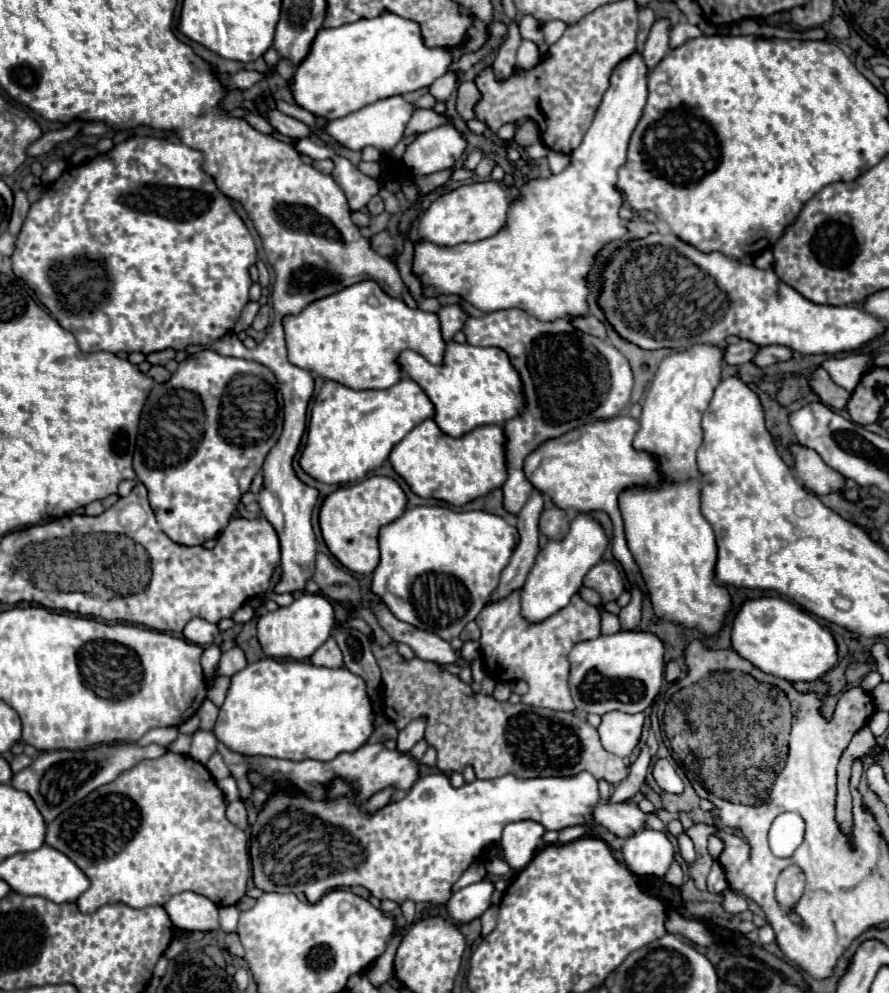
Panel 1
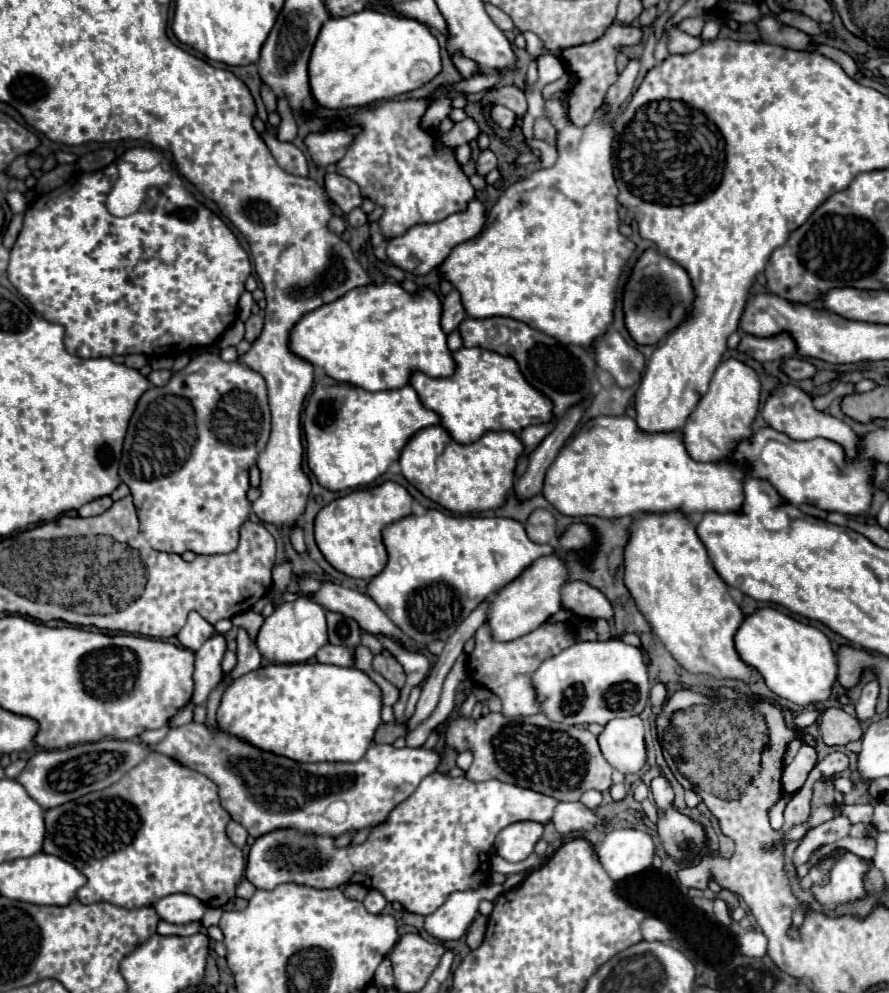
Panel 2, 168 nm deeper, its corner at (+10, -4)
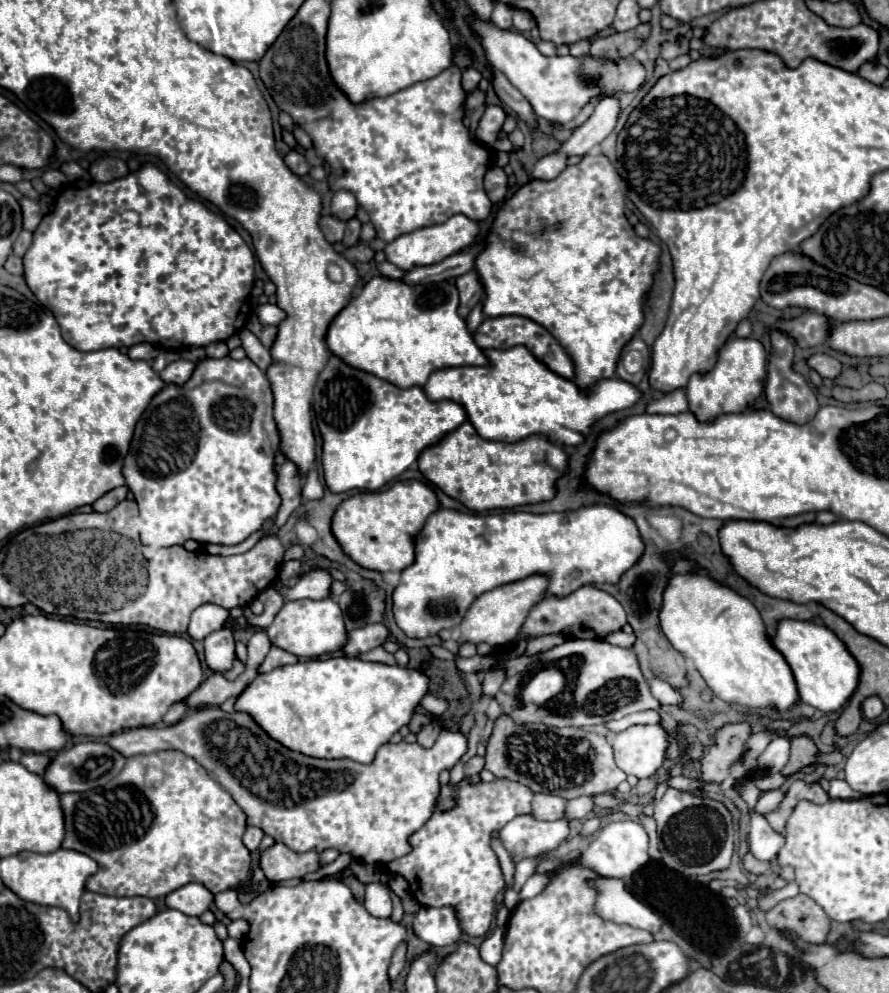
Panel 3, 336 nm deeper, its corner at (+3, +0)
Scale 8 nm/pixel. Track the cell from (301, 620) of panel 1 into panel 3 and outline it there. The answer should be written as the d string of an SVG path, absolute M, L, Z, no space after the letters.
M334 599L286 601L284 607L274 617L274 623L266 629L266 633L272 641L272 645L296 655L298 659L314 659L324 653L338 651L346 643L342 611Z

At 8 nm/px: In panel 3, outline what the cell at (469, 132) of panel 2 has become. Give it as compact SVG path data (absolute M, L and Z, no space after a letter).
M488 105L486 111L482 113L480 121L478 121L478 129L476 129L476 139L480 143L484 143L486 147L494 147L496 143L496 137L500 133L500 127L506 119L506 113L502 111L502 107L494 107L494 105Z

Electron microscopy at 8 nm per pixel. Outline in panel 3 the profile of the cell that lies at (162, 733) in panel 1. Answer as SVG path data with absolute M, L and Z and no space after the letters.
M174 703L174 705L170 707L170 711L166 713L166 717L164 717L164 723L168 723L168 725L176 723L184 713L186 713L186 705L184 705L184 703Z

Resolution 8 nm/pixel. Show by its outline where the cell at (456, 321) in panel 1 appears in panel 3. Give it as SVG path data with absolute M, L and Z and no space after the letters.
M468 271L464 275L460 275L456 279L456 287L458 287L458 293L460 293L460 307L458 307L458 313L462 317L466 317L470 313L470 309L482 301L484 297L484 291L482 291L482 285L478 281L478 275L476 271Z

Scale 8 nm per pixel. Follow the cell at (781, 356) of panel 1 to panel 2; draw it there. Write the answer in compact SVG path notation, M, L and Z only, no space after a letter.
M789 357L789 359L785 359L783 371L785 371L787 377L791 377L791 379L795 379L795 381L811 379L811 377L815 377L815 373L817 373L815 365L811 365L809 361L803 361L803 359L799 359L799 357Z

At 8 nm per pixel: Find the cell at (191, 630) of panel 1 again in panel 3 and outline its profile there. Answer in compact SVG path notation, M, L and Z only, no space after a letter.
M212 603L200 605L198 609L194 609L194 613L190 617L188 635L196 641L204 641L210 633L222 629L226 621L228 621L228 611L226 609L222 609L218 605L212 605Z

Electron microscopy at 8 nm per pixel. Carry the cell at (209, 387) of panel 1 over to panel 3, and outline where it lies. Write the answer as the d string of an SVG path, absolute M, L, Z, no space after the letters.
M208 357L196 365L192 377L182 387L172 385L172 383L164 385L164 389L154 395L154 399L150 401L150 405L142 413L142 417L136 425L132 443L130 443L130 451L124 459L124 469L122 469L122 473L126 477L126 485L134 493L136 503L140 507L140 521L142 521L140 539L142 539L142 543L150 545L150 547L184 545L188 539L194 539L198 543L214 543L214 545L238 545L238 543L242 543L250 533L258 531L268 517L274 517L278 507L280 507L280 495L274 489L274 483L276 483L276 471L274 471L276 449L278 449L278 431L276 431L276 423L272 417L272 389L270 389L266 373L262 369L258 369L248 357L242 361L234 361L230 357L222 357L222 359L210 359Z

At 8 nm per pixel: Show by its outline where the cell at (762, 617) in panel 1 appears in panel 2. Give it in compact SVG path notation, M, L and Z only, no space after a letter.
M765 607L743 621L735 635L735 647L741 659L761 673L775 695L797 705L823 703L831 697L837 679L837 659L829 639L817 627Z

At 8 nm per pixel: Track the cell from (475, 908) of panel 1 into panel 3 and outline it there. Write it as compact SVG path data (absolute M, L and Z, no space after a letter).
M422 907L414 915L414 933L432 947L452 945L464 937L454 907Z

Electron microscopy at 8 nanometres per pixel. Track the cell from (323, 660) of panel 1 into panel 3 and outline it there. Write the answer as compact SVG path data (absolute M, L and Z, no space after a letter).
M374 623L374 625L362 627L362 629L350 631L348 641L342 647L344 657L356 659L360 653L368 653L368 651L380 647L386 641L386 637L388 637L388 627L382 623Z

